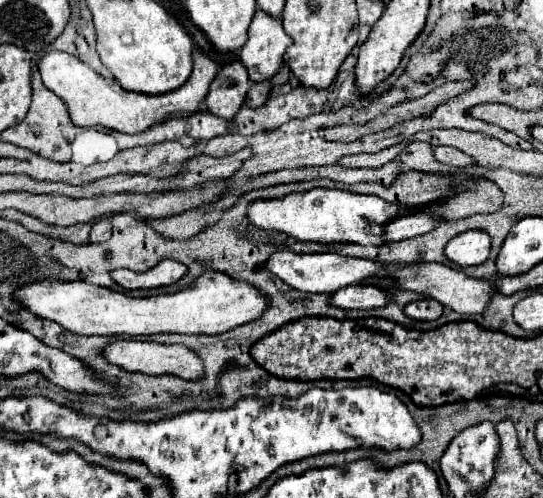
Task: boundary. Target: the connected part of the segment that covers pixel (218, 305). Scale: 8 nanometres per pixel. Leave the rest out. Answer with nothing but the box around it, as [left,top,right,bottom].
[16,270,270,336]

